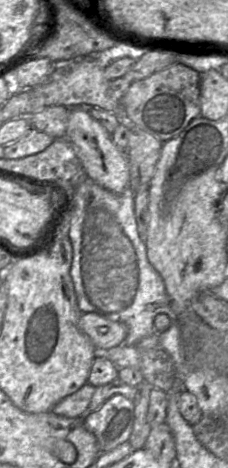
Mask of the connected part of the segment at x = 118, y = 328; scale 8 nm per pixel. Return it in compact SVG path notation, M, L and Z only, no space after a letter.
M92 312L81 314L79 327L98 352L105 352L123 344L128 334L125 324L105 319Z

